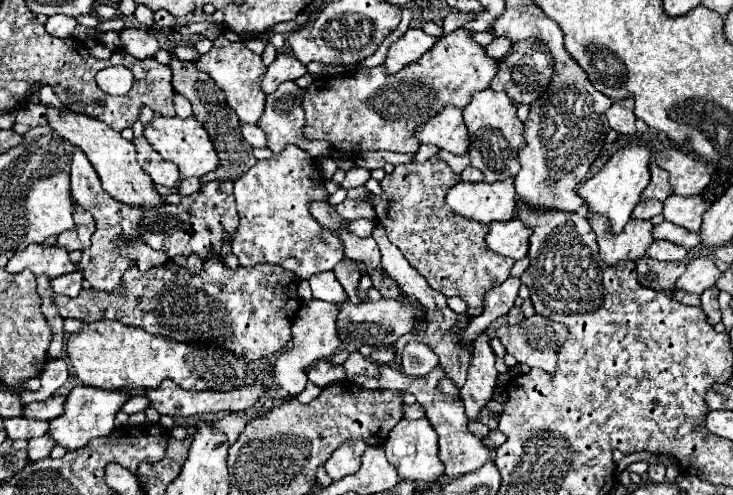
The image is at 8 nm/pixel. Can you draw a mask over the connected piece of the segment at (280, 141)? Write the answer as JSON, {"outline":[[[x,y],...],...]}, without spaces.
{"outline":[[[284,82],[280,84],[280,88],[274,94],[266,96],[266,110],[258,122],[258,126],[266,132],[266,140],[268,140],[268,148],[272,152],[280,152],[286,144],[296,144],[298,148],[306,150],[312,158],[318,158],[322,154],[332,152],[330,144],[324,144],[324,140],[304,140],[304,112],[302,112],[302,104],[300,104],[300,88],[294,82]]]}

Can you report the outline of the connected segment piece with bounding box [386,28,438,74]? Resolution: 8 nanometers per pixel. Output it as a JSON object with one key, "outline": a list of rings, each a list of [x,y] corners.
{"outline":[[[410,28],[398,42],[394,42],[388,50],[388,58],[386,58],[386,68],[388,72],[396,74],[400,72],[404,66],[414,64],[416,60],[420,60],[428,50],[434,48],[434,44],[438,42],[436,36],[430,36],[422,30]]]}

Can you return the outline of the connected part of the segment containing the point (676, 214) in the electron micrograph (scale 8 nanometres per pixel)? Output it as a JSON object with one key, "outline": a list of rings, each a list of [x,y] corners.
{"outline":[[[672,194],[664,200],[664,218],[668,222],[674,222],[688,230],[700,230],[702,226],[702,214],[710,208],[710,202],[706,202],[702,196],[678,196]]]}

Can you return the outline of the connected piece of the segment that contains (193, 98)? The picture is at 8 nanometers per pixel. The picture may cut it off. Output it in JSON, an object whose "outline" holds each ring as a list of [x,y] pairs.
{"outline":[[[176,56],[172,58],[170,68],[172,68],[172,86],[174,86],[174,90],[190,100],[196,120],[208,130],[208,134],[212,138],[212,144],[214,144],[214,148],[220,156],[220,166],[210,174],[212,176],[210,180],[228,180],[228,170],[248,170],[254,162],[252,146],[240,136],[240,120],[224,104],[224,94],[220,94],[214,80],[208,74],[196,72],[194,62],[182,62]]]}

